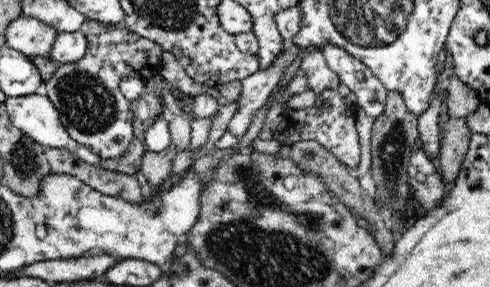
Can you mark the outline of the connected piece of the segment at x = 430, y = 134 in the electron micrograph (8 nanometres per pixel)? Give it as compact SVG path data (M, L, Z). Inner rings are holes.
M433 95L431 101L429 101L429 108L418 118L418 132L422 148L431 155L435 162L439 160L441 147L439 120L442 112L442 102L444 100L441 97Z

